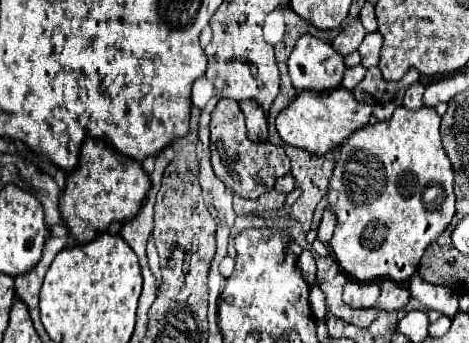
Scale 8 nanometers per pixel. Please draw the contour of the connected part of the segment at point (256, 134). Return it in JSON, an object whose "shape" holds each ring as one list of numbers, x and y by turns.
{"shape":[[241,102,239,106,245,116,249,140,267,142,267,118,265,118,265,112,261,110,261,106,257,106,255,102]]}

